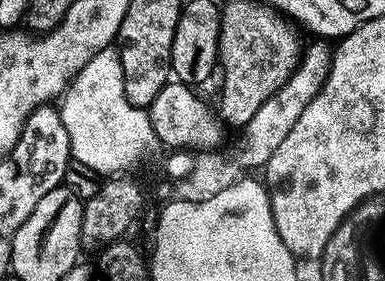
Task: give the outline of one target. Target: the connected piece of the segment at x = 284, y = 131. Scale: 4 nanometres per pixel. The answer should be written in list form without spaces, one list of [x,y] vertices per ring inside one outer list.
[[[318,38],[305,47],[302,59],[299,60],[298,68],[290,76],[288,82],[284,84],[272,97],[268,98],[256,110],[246,125],[246,146],[241,154],[238,154],[238,161],[241,167],[262,168],[270,160],[272,154],[276,152],[280,143],[288,136],[288,131],[292,130],[296,121],[304,110],[310,105],[312,98],[322,89],[326,81],[327,74],[330,72],[333,60],[333,45],[324,38]]]

